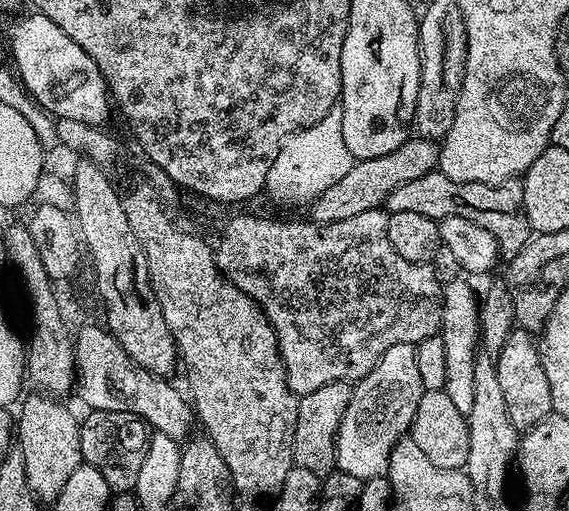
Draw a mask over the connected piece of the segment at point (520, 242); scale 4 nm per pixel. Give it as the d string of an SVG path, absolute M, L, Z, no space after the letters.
M440 170L423 174L423 178L414 178L405 182L385 199L383 205L386 213L411 210L415 214L427 214L427 218L440 222L443 218L468 218L475 226L483 226L491 238L497 243L497 254L502 261L508 262L523 250L523 246L531 238L529 219L523 206L523 186L521 180L514 178L498 184L483 182L455 182L447 178Z

